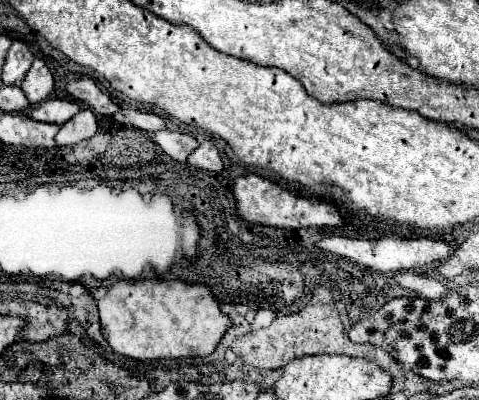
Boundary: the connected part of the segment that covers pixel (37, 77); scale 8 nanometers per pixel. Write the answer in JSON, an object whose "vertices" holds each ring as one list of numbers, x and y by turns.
{"vertices":[[36,59,32,63,32,67,26,73,20,87,22,87,24,95,28,97,28,101,32,105,42,103,42,101,48,99,48,95,50,95,50,91,54,87,54,79,52,79,52,73,50,73,50,69,46,67,46,63,42,59]]}

